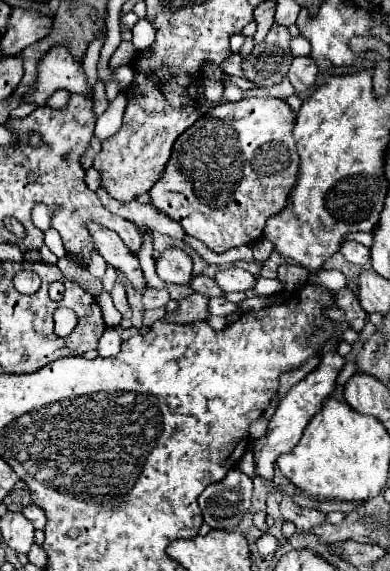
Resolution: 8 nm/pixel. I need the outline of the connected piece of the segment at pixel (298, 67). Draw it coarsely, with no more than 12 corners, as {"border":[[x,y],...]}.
{"border":[[296,57],[288,71],[296,95],[318,75],[310,57]]}

